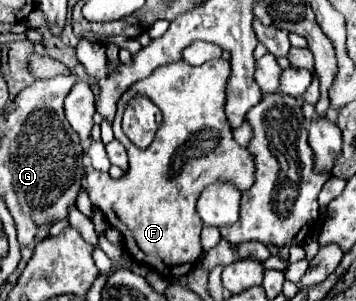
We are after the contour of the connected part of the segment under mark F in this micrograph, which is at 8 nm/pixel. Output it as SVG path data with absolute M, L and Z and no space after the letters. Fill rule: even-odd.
M222 58L204 62L202 66L190 66L190 64L184 64L184 60L178 60L178 62L156 68L152 76L132 84L132 88L128 88L128 92L124 92L124 96L118 100L118 112L114 118L114 136L128 150L130 166L118 180L112 180L108 172L96 170L86 176L86 182L88 182L86 192L92 204L100 208L108 224L122 234L124 248L130 254L132 262L148 266L168 280L186 276L204 254L200 239L202 220L196 212L196 200L200 192L216 180L230 180L240 190L248 190L254 182L254 160L246 148L242 148L240 144L232 140L232 128L228 120L224 118L224 96L226 96L224 90L226 90L228 76L230 76L230 62ZM136 94L150 96L150 100L156 102L156 106L162 110L162 116L164 116L158 136L154 138L148 150L136 148L124 136L122 126L120 126L126 102Z

